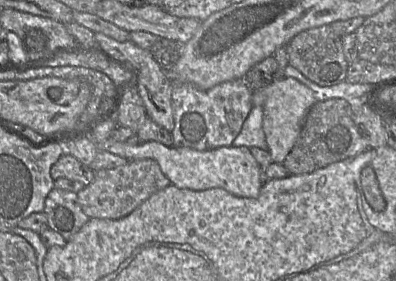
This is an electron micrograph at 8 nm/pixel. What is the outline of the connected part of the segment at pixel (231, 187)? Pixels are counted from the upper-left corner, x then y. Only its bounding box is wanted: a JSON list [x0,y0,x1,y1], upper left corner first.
[96,136,263,198]

